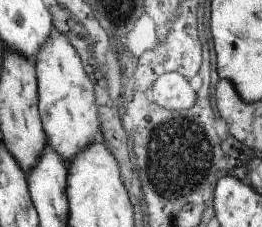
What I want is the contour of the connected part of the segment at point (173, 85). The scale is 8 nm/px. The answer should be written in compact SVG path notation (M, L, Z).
M176 73L162 75L152 85L152 101L162 109L182 111L192 107L196 100L197 94L192 91L188 81L176 77Z

